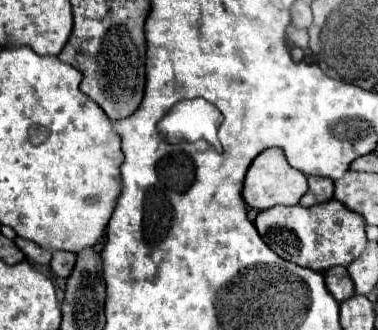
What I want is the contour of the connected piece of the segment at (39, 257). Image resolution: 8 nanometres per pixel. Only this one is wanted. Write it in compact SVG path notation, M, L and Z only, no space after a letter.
M16 238L16 246L26 254L26 258L30 258L36 264L50 264L50 260L52 260L52 252L50 250L44 250L44 248L40 248L38 244L34 244L30 240Z

